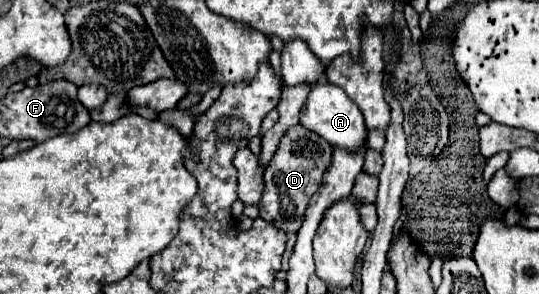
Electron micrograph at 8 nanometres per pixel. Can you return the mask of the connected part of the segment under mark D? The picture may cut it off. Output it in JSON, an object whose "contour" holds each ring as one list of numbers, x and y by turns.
{"contour":[[303,125,287,129,287,133,281,137,279,149,275,151,275,157,271,159,271,165,267,165,265,169,265,193,259,201,259,217,271,221,285,233,297,233,303,223,307,203,317,193,323,181,323,173,331,165,331,157,333,147,327,141,323,141,317,133,303,129]]}

